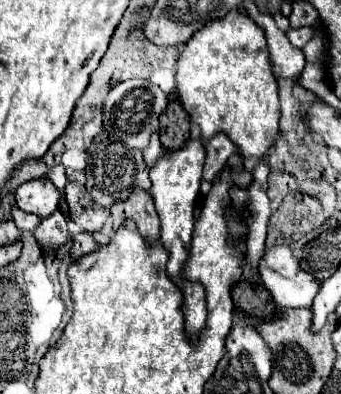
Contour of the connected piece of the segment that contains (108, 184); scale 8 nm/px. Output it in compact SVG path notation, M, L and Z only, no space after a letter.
M99 135L87 149L89 159L87 159L87 191L91 193L91 197L95 199L95 203L99 203L99 207L109 209L111 203L123 201L127 199L127 195L131 195L133 187L143 187L143 191L151 189L151 181L149 181L149 169L143 161L141 153L129 151L125 147L113 147L107 141L107 135Z

